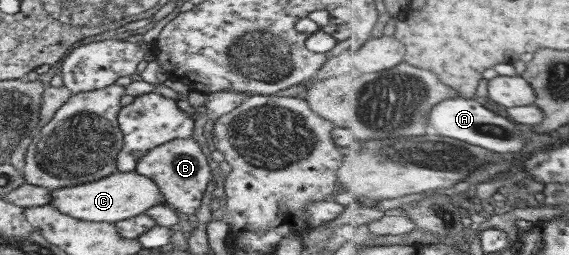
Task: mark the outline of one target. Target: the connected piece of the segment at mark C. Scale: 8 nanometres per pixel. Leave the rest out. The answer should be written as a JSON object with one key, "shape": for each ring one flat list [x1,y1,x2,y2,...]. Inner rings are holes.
{"shape":[[134,172,112,174,92,183,74,185,64,189,51,191,50,206,74,219,88,222,105,222,116,224,124,219,131,219,145,214,154,205,165,205,160,188,151,178]]}

